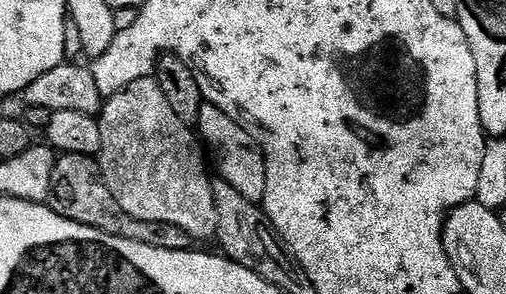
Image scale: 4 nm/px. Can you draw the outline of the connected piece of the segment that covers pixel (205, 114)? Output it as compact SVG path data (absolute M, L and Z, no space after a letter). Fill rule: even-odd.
M208 102L202 104L196 131L204 140L212 156L213 166L215 163L219 173L222 174L219 175L221 182L232 185L232 189L236 189L240 197L248 197L248 201L261 204L266 192L266 157L261 146L256 142L255 136L242 124L228 117L224 109ZM212 154L214 154L214 159Z

